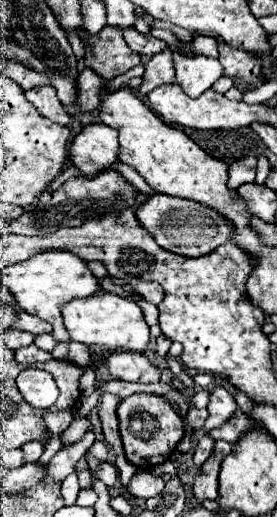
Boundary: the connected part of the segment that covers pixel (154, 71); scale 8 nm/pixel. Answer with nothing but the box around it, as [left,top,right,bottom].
[139,47,175,95]

